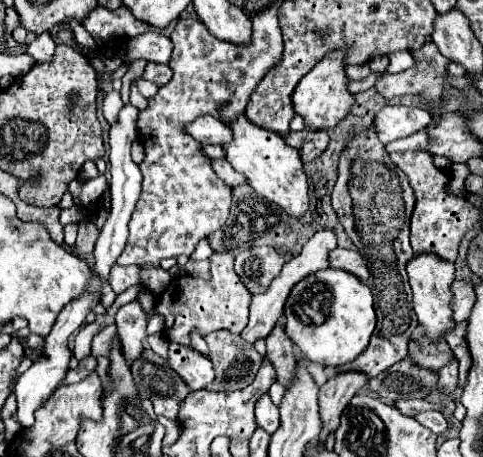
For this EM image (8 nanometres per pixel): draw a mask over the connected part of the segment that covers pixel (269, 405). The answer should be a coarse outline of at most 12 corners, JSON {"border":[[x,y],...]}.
{"border":[[269,392],[255,406],[255,420],[269,434],[281,418]]}

